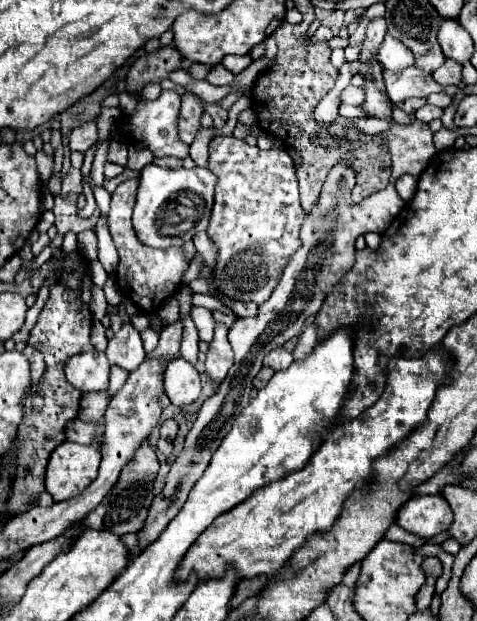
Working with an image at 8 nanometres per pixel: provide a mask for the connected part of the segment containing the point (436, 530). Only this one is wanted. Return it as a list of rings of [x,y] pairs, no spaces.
[[[441,494],[411,498],[397,512],[397,524],[421,538],[445,532],[453,522],[453,512]]]

